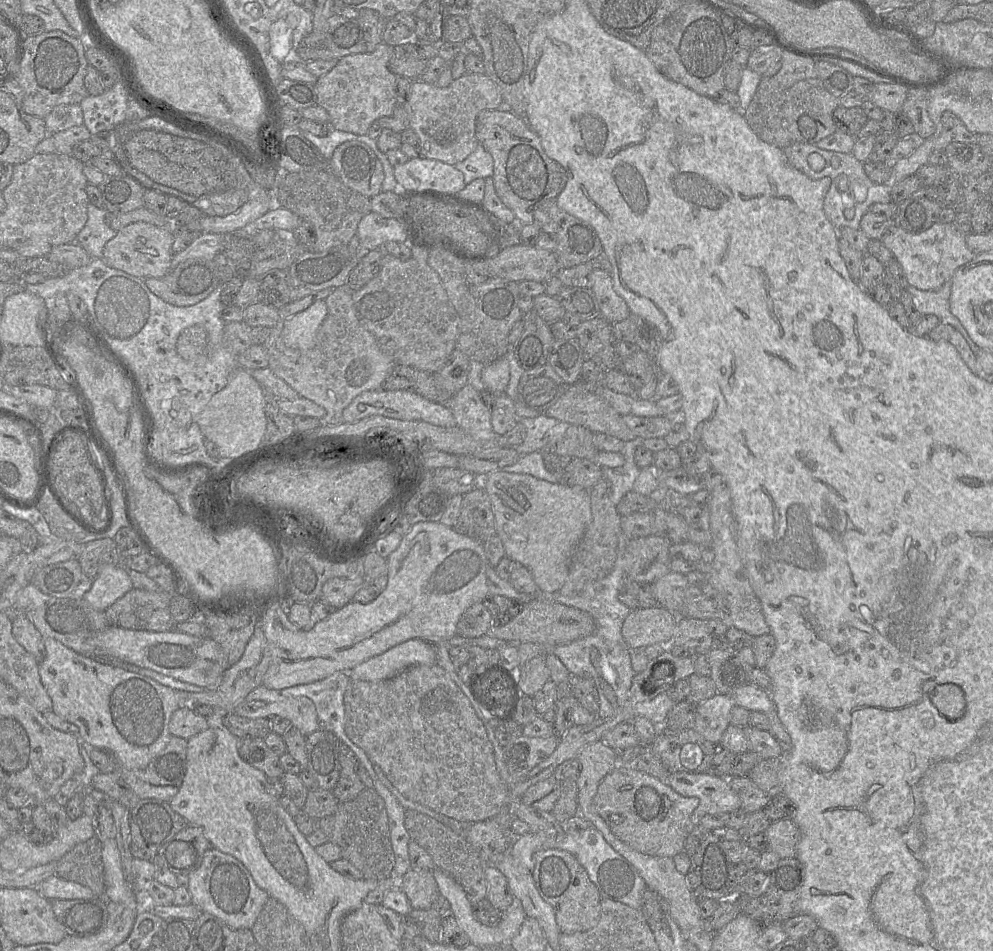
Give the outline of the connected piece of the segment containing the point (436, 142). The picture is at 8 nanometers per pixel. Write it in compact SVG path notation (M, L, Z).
M466 73L441 88L422 80L411 83L409 99L403 105L409 127L419 138L420 157L455 165L477 147L476 118L482 110L497 110L503 97L498 86L485 74Z

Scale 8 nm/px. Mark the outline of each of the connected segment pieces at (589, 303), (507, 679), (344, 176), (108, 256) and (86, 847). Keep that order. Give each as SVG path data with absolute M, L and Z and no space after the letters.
M562 287L557 299L566 312L586 321L601 316L598 301L589 287Z
M476 670L469 688L475 697L490 707L499 717L509 717L514 709L516 686L514 679L501 670Z
M359 141L338 146L331 159L331 170L352 190L372 198L382 192L384 170L373 150Z
M147 222L131 223L119 231L104 246L102 260L110 267L129 275L145 279L161 278L171 270L174 235Z
M94 835L75 845L56 861L55 875L90 888L96 896L104 896L102 842Z

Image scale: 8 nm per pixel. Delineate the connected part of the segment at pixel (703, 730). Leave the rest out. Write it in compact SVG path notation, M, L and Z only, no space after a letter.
M716 693L697 705L693 729L713 744L721 742L735 706L736 702L731 695Z

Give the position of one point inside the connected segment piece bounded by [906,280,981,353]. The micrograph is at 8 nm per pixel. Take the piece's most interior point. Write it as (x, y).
(937, 302)

